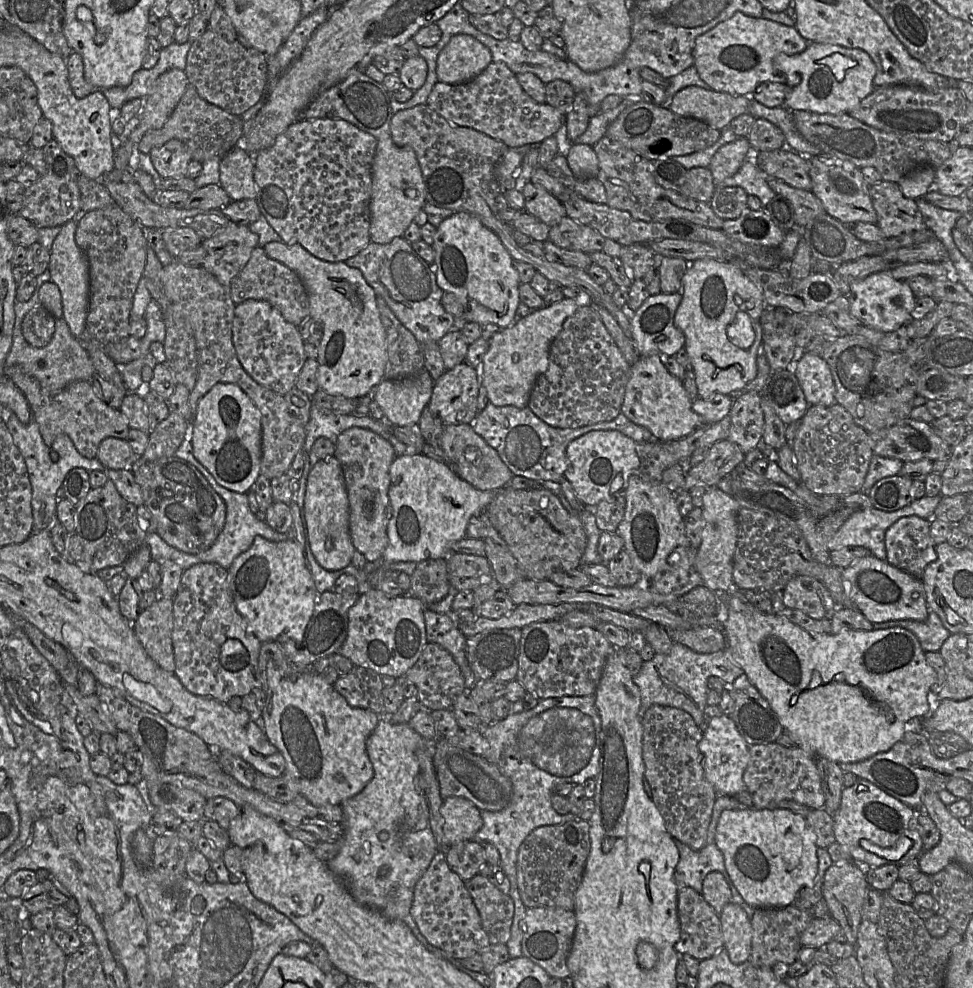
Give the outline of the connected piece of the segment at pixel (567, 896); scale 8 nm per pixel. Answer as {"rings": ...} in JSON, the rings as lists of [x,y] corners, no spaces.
{"rings":[[[578,819],[538,827],[525,838],[518,851],[517,883],[527,908],[561,907],[574,911],[591,851],[589,831],[589,822]]]}

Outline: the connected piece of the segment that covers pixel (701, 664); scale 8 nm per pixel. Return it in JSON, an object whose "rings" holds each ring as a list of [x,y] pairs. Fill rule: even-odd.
{"rings":[[[673,643],[669,653],[656,654],[652,660],[643,662],[640,672],[633,677],[633,682],[640,691],[641,717],[642,713],[653,705],[670,706],[691,715],[699,729],[704,732],[709,723],[704,721],[704,709],[708,705],[707,694],[710,689],[707,684],[709,677],[715,676],[727,684],[732,684],[743,674],[743,669],[733,661],[726,648],[715,653],[702,654],[682,644]]]}

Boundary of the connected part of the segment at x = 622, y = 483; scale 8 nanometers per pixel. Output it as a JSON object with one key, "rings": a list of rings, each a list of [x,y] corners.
{"rings":[[[617,430],[590,431],[573,441],[566,448],[568,467],[563,480],[569,483],[579,500],[587,508],[594,508],[603,500],[624,496],[629,479],[640,467],[636,442]]]}

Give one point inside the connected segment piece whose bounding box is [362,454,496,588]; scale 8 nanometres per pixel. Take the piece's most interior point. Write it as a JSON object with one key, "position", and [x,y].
{"position":[431,506]}

